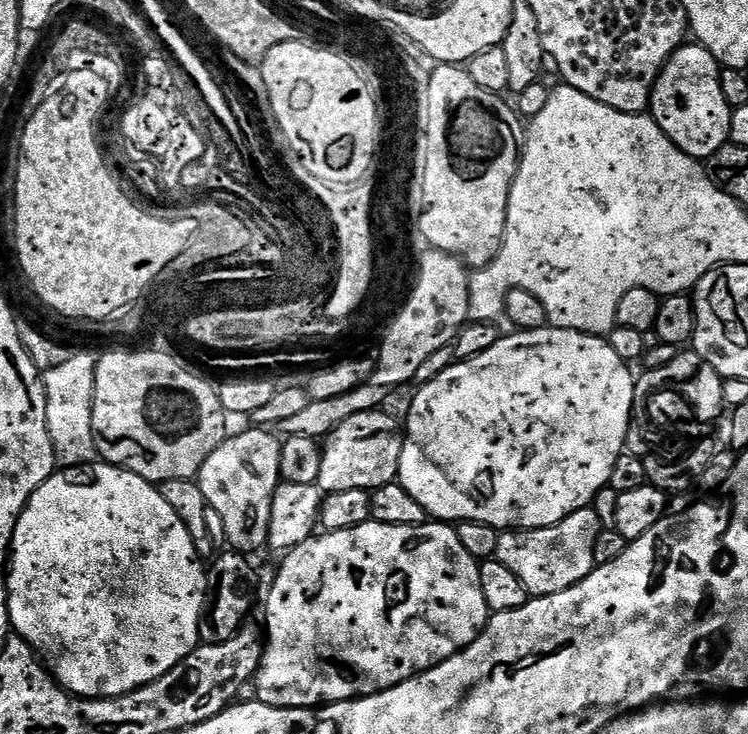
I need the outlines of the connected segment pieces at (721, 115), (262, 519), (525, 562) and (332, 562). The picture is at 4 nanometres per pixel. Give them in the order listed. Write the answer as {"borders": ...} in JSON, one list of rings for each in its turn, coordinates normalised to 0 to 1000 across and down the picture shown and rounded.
{"borders":[[[[917,57],[893,83],[872,125],[870,157],[878,172],[920,213],[937,221],[951,219],[961,202],[975,195],[979,147],[965,128],[965,89],[934,57]]],[[[348,580],[333,582],[333,589],[306,593],[275,624],[265,650],[270,673],[279,692],[285,692],[297,706],[301,717],[303,745],[322,755],[338,755],[346,747],[358,747],[362,695],[366,676],[376,659],[374,617],[376,601],[362,594],[362,587]]],[[[791,689],[774,692],[741,717],[670,723],[660,760],[686,782],[693,782],[707,813],[739,812],[751,804],[762,804],[762,798],[778,793],[798,772],[794,744],[803,723],[803,711],[795,693]]],[[[493,711],[484,717],[473,717],[468,722],[433,725],[389,748],[376,763],[380,764],[374,768],[369,793],[361,807],[358,866],[356,861],[353,894],[348,898],[348,911],[340,922],[342,954],[368,965],[424,966],[434,959],[480,954],[483,948],[497,948],[503,943],[521,940],[548,924],[574,916],[607,891],[619,888],[640,869],[655,843],[652,822],[644,809],[642,768],[631,759],[628,749],[618,744],[610,719],[599,711],[574,711],[559,717],[521,717]]]]}

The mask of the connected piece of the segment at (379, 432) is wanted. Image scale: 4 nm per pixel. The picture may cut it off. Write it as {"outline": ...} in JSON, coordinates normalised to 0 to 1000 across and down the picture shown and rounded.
{"outline":[[[513,560],[473,564],[473,569],[463,569],[463,575],[432,601],[430,646],[425,658],[434,673],[457,668],[501,668],[531,658],[541,590],[536,574],[533,578]]]}

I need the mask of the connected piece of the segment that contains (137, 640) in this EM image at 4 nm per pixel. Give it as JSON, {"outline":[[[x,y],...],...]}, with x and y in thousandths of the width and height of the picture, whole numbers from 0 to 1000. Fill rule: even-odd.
{"outline":[[[143,629],[110,632],[104,638],[80,638],[40,678],[40,684],[29,695],[24,706],[24,717],[16,729],[13,748],[13,772],[11,777],[11,835],[16,843],[20,865],[47,883],[56,895],[80,936],[99,948],[110,948],[114,954],[140,954],[143,948],[174,946],[233,913],[238,902],[269,876],[267,847],[275,832],[278,816],[278,779],[275,768],[265,756],[257,730],[243,717],[243,706],[233,700],[233,693],[222,678],[217,678],[213,663],[191,654],[184,646],[171,643],[167,638]]]}

